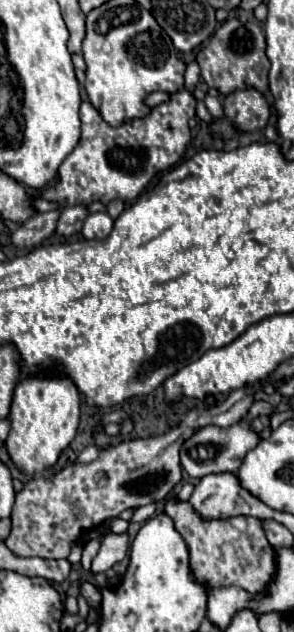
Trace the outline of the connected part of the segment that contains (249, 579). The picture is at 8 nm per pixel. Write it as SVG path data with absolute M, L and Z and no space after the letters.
M169 498L163 512L173 518L175 530L185 538L185 544L189 546L189 570L193 570L193 578L197 578L207 592L213 588L239 586L245 592L259 596L267 590L277 572L277 558L275 548L265 538L263 520L249 516L205 520L189 506L189 502L177 498Z

